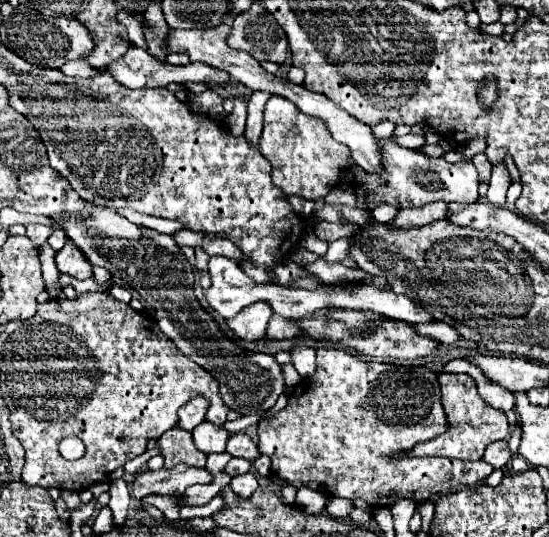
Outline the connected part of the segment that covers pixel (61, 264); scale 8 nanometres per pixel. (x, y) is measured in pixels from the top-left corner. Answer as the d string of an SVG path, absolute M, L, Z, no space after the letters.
M66 238L66 244L60 252L56 252L56 266L60 272L66 272L76 278L92 278L92 264L82 256L78 246Z

